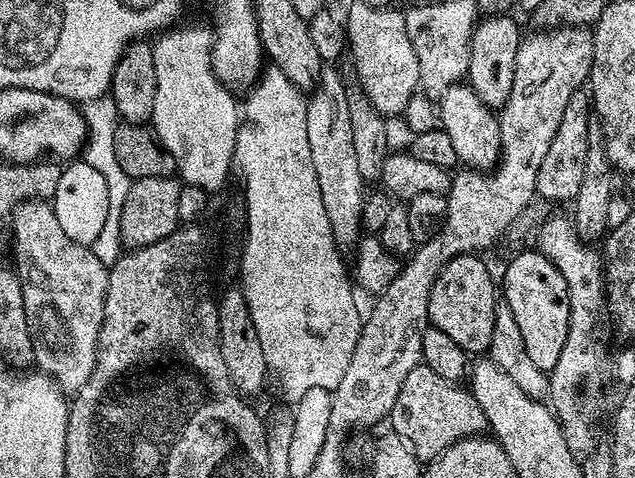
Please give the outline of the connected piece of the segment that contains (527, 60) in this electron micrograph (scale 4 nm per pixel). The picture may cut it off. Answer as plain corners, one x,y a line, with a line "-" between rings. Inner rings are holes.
562,26
551,32
536,33
540,34
532,34
529,38
527,35
514,52
510,96
498,110
501,144
499,162
491,172
481,173
479,170
464,168
457,178
455,175
451,179
446,191
448,211
443,226
427,242
413,249
410,257
401,265
400,273
375,299
376,304
369,318
367,315
361,325
350,366
346,368
338,388
332,391
327,428
340,430
340,444
343,447
352,433
370,430
370,427
383,419
385,421
391,415
403,381
414,368
423,363
422,341
430,325
430,292
440,269
451,258
456,258
465,251
484,252
480,250
486,249
531,204
532,198
537,197
538,168
542,168
542,160
546,160
546,148
550,148
550,140
554,140
554,132
558,132
558,124
562,124
562,112
566,112
570,96
574,96
574,92
578,92
589,81
594,64
594,40
592,30
586,26

